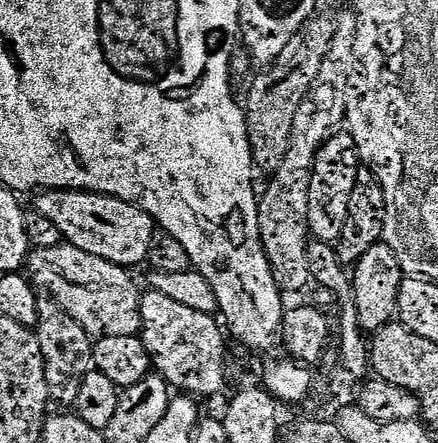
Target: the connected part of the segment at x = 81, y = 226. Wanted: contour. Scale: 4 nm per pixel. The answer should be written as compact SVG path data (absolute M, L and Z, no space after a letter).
M42 191L36 196L37 211L62 235L64 242L75 249L83 249L83 253L91 253L91 257L99 257L103 261L111 261L126 269L134 269L153 251L153 242L159 236L159 228L152 217L143 213L135 205L110 195L97 195L94 191Z

